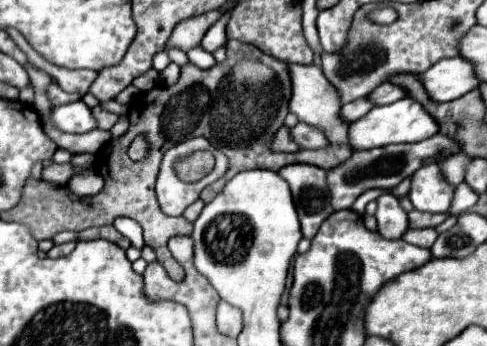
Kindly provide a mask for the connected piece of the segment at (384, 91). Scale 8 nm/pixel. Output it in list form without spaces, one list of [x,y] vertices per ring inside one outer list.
[[[384,82],[378,88],[374,88],[366,98],[372,100],[372,104],[376,104],[376,106],[384,106],[384,104],[392,104],[392,102],[404,98],[404,96],[406,96],[406,92],[400,86]]]

